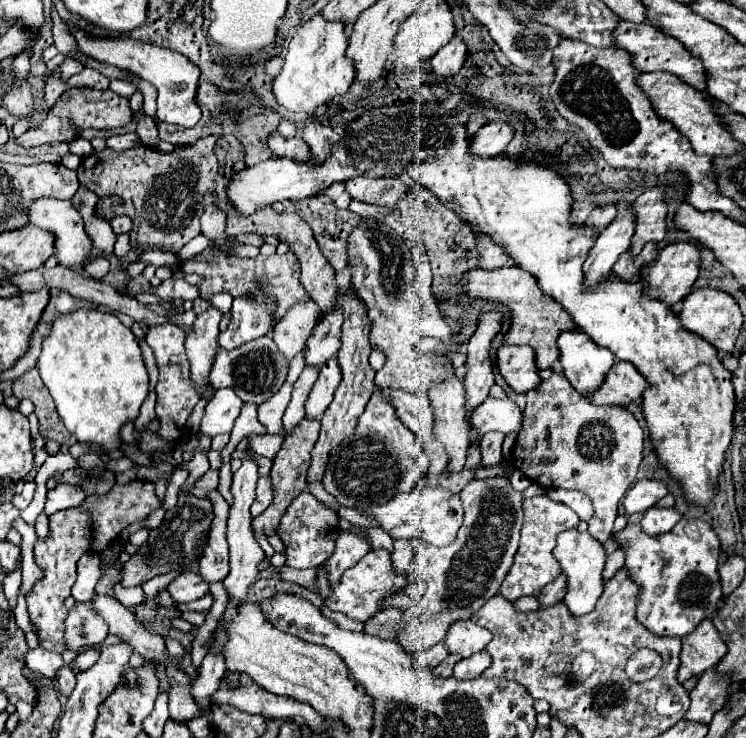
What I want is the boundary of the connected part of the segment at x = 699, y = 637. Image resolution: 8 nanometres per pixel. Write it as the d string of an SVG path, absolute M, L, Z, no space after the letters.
M711 619L701 621L693 633L683 637L677 681L683 683L689 677L697 677L707 669L711 669L725 655L725 649L727 647L721 641Z

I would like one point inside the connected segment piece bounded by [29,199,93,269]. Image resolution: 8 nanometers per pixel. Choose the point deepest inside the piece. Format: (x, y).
(73, 246)

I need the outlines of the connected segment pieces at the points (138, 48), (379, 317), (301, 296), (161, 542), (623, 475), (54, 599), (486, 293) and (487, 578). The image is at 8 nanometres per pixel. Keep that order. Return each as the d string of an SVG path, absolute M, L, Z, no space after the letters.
M69 27L69 33L77 39L81 51L87 57L93 57L101 63L107 63L107 65L113 65L119 69L129 69L135 75L139 75L141 79L149 81L159 93L157 119L161 119L165 123L181 125L181 127L197 125L197 121L201 119L201 109L195 103L195 93L197 93L197 85L199 85L199 71L193 63L189 63L189 59L185 59L185 55L181 55L177 51L165 51L161 47L153 47L153 45L143 43L143 41L133 41L129 37L91 39L83 31L75 31L73 27Z
M363 219L361 227L357 227L357 231L353 231L353 235L349 235L349 267L353 269L353 287L357 291L357 295L361 297L361 301L367 307L367 317L371 321L371 345L373 349L379 349L381 353L385 353L385 365L377 371L377 385L391 385L409 393L417 393L417 391L429 391L431 387L435 387L437 383L445 381L451 373L451 365L445 357L437 355L437 353L427 353L421 355L417 351L417 343L421 339L421 331L417 329L415 319L419 319L419 311L421 311L421 303L419 297L411 291L413 285L413 255L411 255L411 247L389 227L385 227L381 223L381 219Z
M205 249L199 255L187 259L181 267L183 273L197 273L201 281L197 283L201 299L209 299L217 293L229 293L233 297L247 297L257 293L259 289L267 287L269 293L275 295L277 299L277 309L273 313L275 323L279 323L285 313L295 305L295 303L305 303L311 299L311 295L305 291L299 279L299 261L293 253L273 253L271 257L257 255L255 259L241 259L241 257L229 257L217 249Z
M179 491L177 505L165 513L163 523L157 529L149 531L147 543L143 543L137 549L137 553L131 555L131 559L123 565L121 585L123 587L143 585L145 581L157 575L163 575L171 569L181 569L183 565L191 563L195 559L197 537L211 529L211 521L213 521L213 505L209 507L209 499L197 499L185 491Z
M553 373L527 393L523 415L525 431L513 447L514 468L545 489L583 491L595 507L589 533L605 543L613 533L617 505L631 487L641 463L643 429L637 419L625 407L591 405L561 373Z
M131 481L127 485L113 485L107 495L91 495L79 507L57 511L49 517L51 535L45 543L37 541L34 548L35 563L43 569L45 578L37 582L26 596L31 623L39 633L39 647L61 653L63 645L63 621L67 615L65 599L71 595L71 587L77 579L77 561L83 553L101 553L119 533L131 523L145 521L155 509L161 507L161 499L155 495L155 485L149 481Z
M505 267L495 271L473 269L459 279L457 287L465 287L465 297L469 303L485 299L485 301L497 301L511 309L511 327L509 327L509 333L505 333L503 343L533 347L537 369L551 367L551 363L559 357L559 349L555 343L559 333L575 327L571 315L553 297L545 295L539 289L537 279L533 279L533 275L521 267Z
M473 479L461 489L459 499L467 511L453 545L439 549L423 539L397 539L391 553L397 575L413 575L415 579L427 583L427 591L417 605L403 611L407 625L395 639L409 655L439 643L455 621L469 619L481 605L499 593L519 547L519 533L523 527L523 495L511 487L509 479Z

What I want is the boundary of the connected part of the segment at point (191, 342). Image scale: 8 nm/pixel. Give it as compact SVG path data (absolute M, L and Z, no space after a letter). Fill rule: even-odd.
M209 307L201 315L197 315L187 339L185 351L191 365L191 383L201 399L213 399L213 385L211 385L211 369L215 363L215 355L219 351L219 321L221 313L215 307Z

